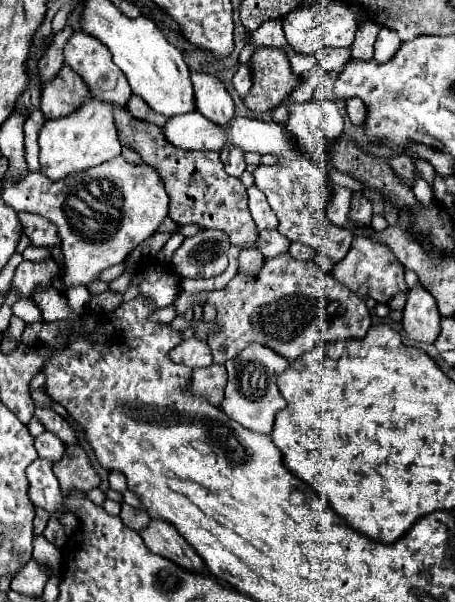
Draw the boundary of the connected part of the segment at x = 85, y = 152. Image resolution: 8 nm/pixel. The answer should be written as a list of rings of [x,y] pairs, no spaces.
[[[75,31],[65,43],[65,63],[73,67],[75,73],[81,75],[85,85],[89,87],[91,97],[87,98],[77,111],[49,119],[41,127],[39,133],[39,163],[41,171],[49,179],[65,179],[75,171],[85,171],[99,163],[105,163],[117,155],[121,155],[121,143],[117,139],[117,129],[113,121],[113,105],[127,105],[131,97],[131,87],[125,83],[125,75],[113,63],[109,49],[95,37],[85,31]]]

